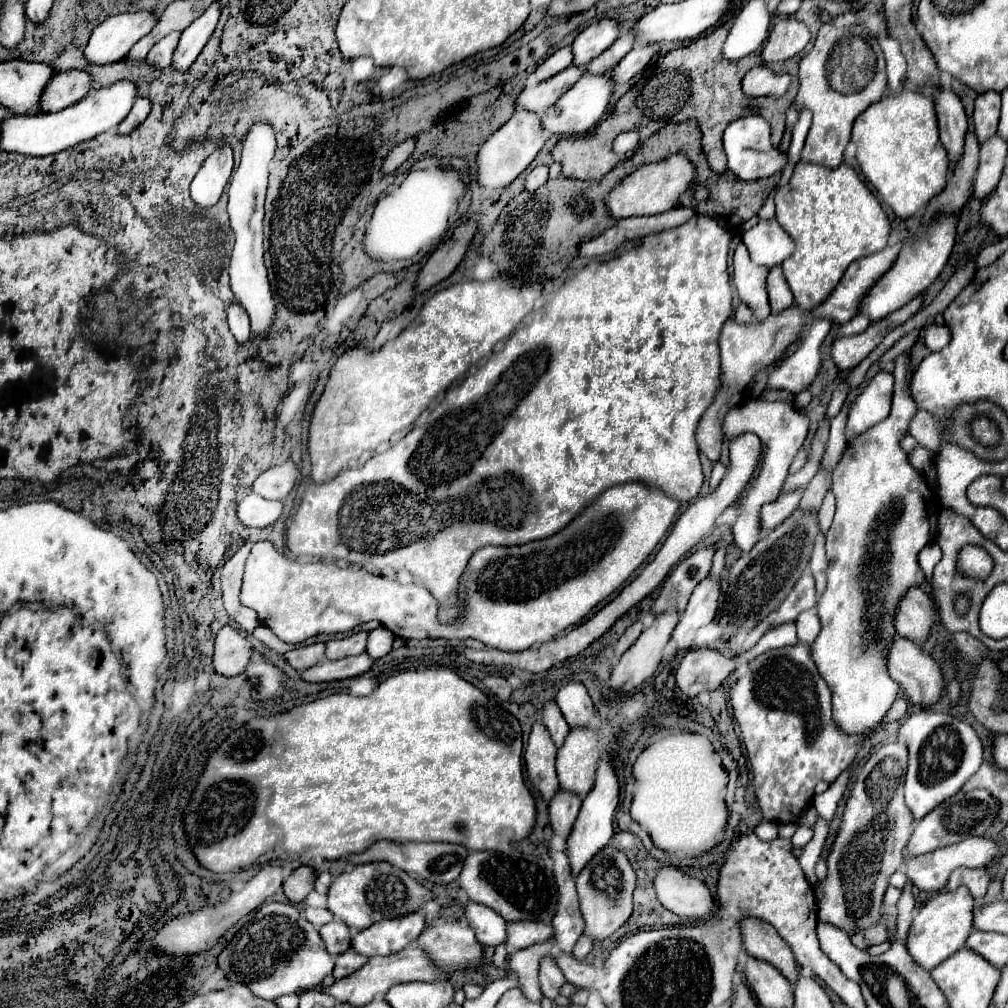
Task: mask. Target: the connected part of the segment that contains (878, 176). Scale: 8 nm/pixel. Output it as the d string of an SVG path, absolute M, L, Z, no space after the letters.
M902 90L902 94L898 94L898 96L892 96L890 92L884 94L884 98L880 102L874 102L856 118L854 130L852 130L852 142L858 146L856 158L858 158L858 164L864 172L864 176L878 190L882 200L900 218L910 218L912 214L916 214L918 208L926 206L930 202L930 198L938 196L946 186L950 160L948 160L946 148L942 146L942 142L938 138L934 100L930 96L924 96L924 94L918 94L912 90Z

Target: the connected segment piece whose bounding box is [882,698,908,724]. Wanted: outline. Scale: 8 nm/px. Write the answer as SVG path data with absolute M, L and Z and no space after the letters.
M904 698L894 700L894 704L892 704L890 710L886 712L882 724L884 724L884 722L896 722L896 720L902 720L902 718L906 716L906 710L908 710L908 700L904 700Z

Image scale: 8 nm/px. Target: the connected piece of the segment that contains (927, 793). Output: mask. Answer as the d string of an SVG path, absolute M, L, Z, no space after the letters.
M930 710L910 714L906 720L902 720L898 738L904 740L910 750L904 792L906 804L916 820L920 820L932 808L936 808L940 800L954 796L984 762L984 746L972 730L972 726L948 714Z

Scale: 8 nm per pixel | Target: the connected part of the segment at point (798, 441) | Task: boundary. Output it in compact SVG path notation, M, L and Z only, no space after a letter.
M758 398L749 399L744 403L732 408L726 414L726 428L724 428L726 436L738 436L742 432L752 432L760 438L762 446L764 446L764 456L762 456L762 468L760 474L756 476L754 484L746 490L746 494L740 498L740 514L736 518L736 522L732 524L732 540L734 544L744 550L750 552L750 548L760 540L760 532L758 532L758 512L762 508L762 504L772 502L780 496L782 484L786 480L788 468L796 456L796 452L802 448L806 434L808 434L808 416L798 412L792 404L788 402L764 402Z

